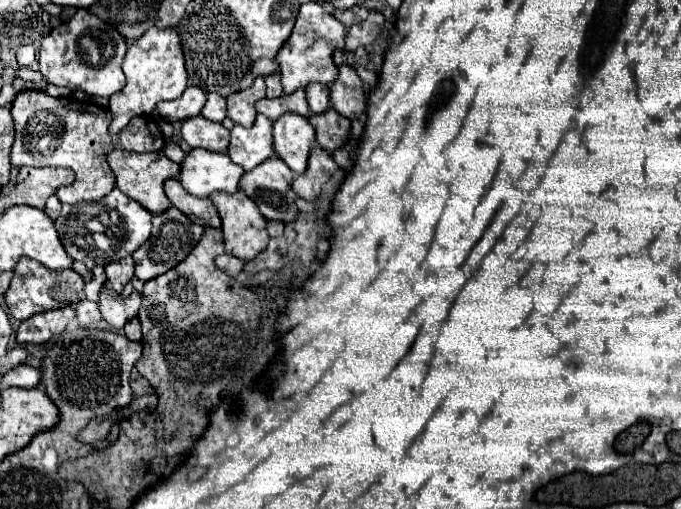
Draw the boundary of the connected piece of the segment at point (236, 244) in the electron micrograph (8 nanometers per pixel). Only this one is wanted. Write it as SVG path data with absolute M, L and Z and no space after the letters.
M241 189L235 191L235 193L215 191L215 193L209 195L209 199L215 203L215 207L219 211L219 217L223 221L221 229L223 229L223 235L225 235L225 253L231 253L233 257L249 261L259 251L263 251L267 247L267 243L269 243L269 235L267 235L267 229L265 229L267 221L263 219L263 215L255 207L255 203Z

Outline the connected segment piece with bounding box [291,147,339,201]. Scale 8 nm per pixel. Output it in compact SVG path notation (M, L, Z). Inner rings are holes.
M315 147L315 149L311 151L311 155L309 155L309 163L307 163L305 173L293 179L291 189L293 189L299 197L303 197L303 199L307 199L307 201L313 201L313 199L319 195L323 183L327 183L329 177L331 177L337 169L339 169L339 167L337 167L337 163L333 161L333 157L331 157L325 149Z

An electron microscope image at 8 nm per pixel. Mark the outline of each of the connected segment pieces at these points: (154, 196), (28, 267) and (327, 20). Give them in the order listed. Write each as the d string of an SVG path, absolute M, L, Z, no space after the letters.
M109 151L107 163L115 175L117 187L129 195L131 199L139 201L151 213L163 213L169 207L169 199L163 191L163 181L169 177L179 175L179 165L169 161L163 153L131 153L131 151Z
M27 257L19 259L13 273L15 275L11 279L9 291L5 293L5 301L7 301L7 307L9 307L11 315L17 321L25 321L25 319L33 317L37 313L43 313L43 311L49 311L49 309L59 309L59 307L65 307L65 305L73 303L77 299L77 293L85 285L81 275L75 273L73 269L53 271L53 269L47 269L41 263L35 263L33 259L27 259Z
M303 3L297 15L297 23L293 27L291 37L283 43L283 47L277 53L279 73L281 73L281 85L285 93L293 93L295 89L303 89L307 83L333 83L337 77L337 67L333 63L333 49L345 49L345 25L339 23L333 15L325 13L319 3Z

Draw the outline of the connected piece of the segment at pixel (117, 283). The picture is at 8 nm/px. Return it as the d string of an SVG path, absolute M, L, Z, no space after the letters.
M131 255L119 259L119 261L111 261L105 265L105 273L107 273L107 283L121 293L123 287L133 279L133 259Z

